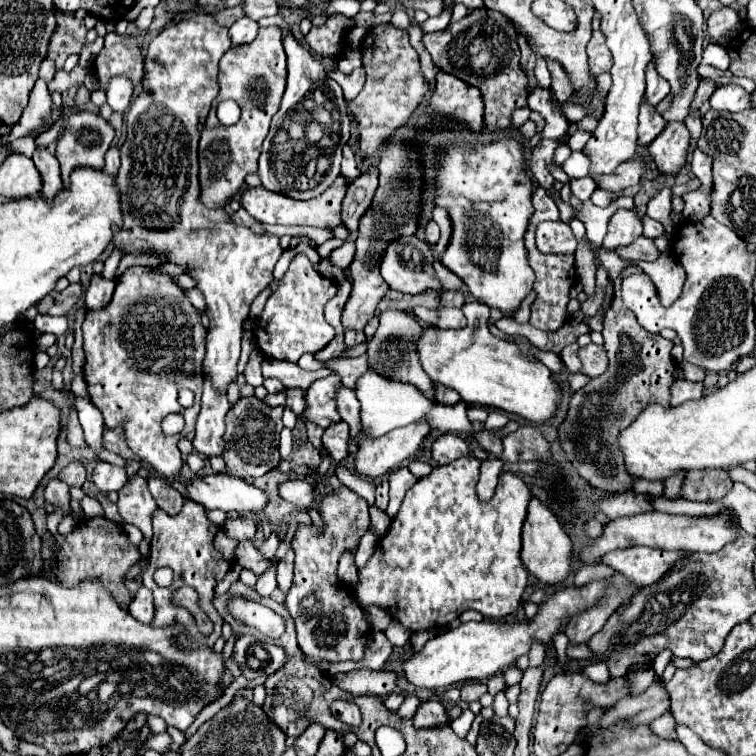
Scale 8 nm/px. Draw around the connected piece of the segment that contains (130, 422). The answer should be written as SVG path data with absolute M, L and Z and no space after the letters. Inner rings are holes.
M132 266L116 282L112 300L100 310L88 310L82 324L84 332L84 380L88 384L90 400L98 406L104 416L106 428L124 428L124 438L128 448L140 456L144 462L152 464L158 474L174 478L182 468L182 454L178 452L178 440L194 430L198 418L200 396L202 396L202 356L206 344L206 328L200 322L200 312L186 298L184 288L176 284L170 274L156 272L154 266ZM190 388L194 392L194 406L180 408L176 402L178 390ZM168 414L184 416L184 428L180 434L164 436L160 422Z

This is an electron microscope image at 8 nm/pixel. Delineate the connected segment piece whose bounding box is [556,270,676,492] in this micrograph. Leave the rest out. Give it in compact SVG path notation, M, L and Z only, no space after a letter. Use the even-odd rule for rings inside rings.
M623 270L614 284L614 295L610 308L604 314L604 350L608 354L608 370L588 380L578 392L572 394L568 404L568 416L558 424L558 442L568 462L578 470L578 474L596 490L606 492L626 492L632 488L636 476L628 474L624 466L624 456L618 446L618 434L628 428L630 422L648 406L662 404L670 406L670 390L668 386L674 382L676 366L672 362L670 350L672 342L646 332L634 312L624 306L621 296L621 283L629 275Z

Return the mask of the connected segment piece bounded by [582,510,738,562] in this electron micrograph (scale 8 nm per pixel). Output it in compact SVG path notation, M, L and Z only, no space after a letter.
M722 510L712 516L674 516L664 512L644 512L630 518L616 518L604 526L604 532L594 540L584 552L582 560L592 562L606 552L630 546L648 546L660 550L686 550L686 552L718 552L728 542L734 542L738 536L736 524L730 520L730 512Z

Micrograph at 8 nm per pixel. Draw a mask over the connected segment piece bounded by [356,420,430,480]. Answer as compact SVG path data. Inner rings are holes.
M420 420L404 428L394 428L380 438L364 438L356 452L358 474L372 480L388 474L394 466L416 454L428 432L430 424Z

